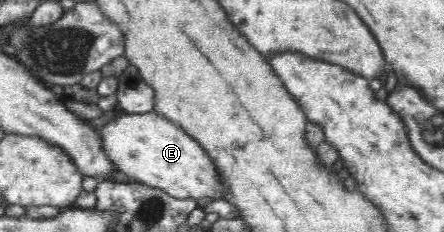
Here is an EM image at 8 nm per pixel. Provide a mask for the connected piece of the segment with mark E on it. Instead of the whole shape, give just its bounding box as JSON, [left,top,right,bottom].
[100,111,225,201]

